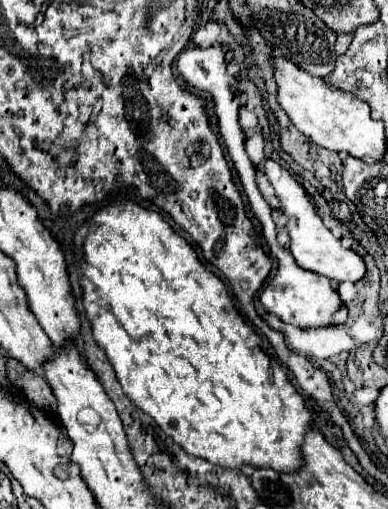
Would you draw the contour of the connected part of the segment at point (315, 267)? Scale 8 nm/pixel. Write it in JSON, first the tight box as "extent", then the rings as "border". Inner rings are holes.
{"extent":[265,159,365,283],"border":[[[267,159],[265,175],[267,175],[269,183],[273,185],[279,201],[283,203],[283,213],[289,217],[289,237],[291,237],[289,249],[291,249],[295,263],[307,271],[325,275],[339,283],[343,283],[343,281],[357,283],[359,279],[363,279],[363,275],[365,275],[363,259],[353,249],[343,249],[341,241],[337,237],[333,237],[333,233],[323,225],[321,217],[317,215],[315,205],[307,199],[303,185],[297,179],[293,179],[293,175],[287,169],[283,169],[279,163],[275,163],[273,159]]]}

